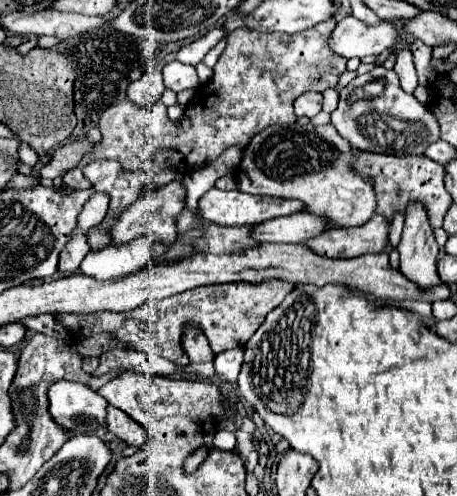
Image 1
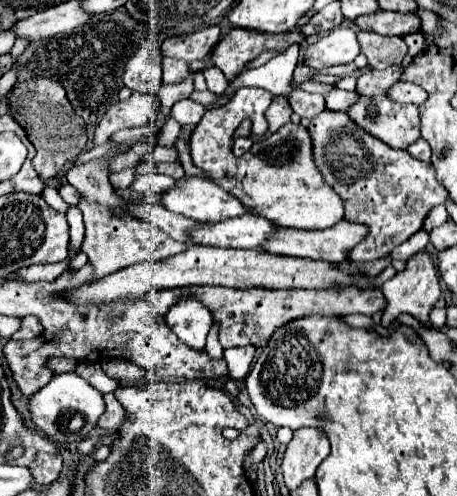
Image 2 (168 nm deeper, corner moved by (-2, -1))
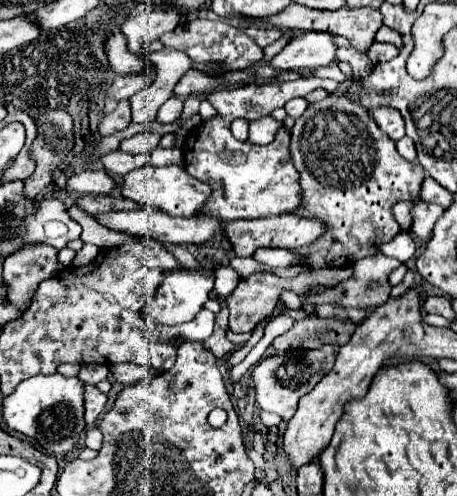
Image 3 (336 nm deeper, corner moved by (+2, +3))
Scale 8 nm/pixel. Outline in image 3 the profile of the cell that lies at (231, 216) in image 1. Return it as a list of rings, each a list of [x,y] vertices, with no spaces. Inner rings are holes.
[[[145,164],[143,168],[135,168],[123,176],[123,182],[119,186],[119,192],[123,198],[129,198],[141,206],[163,210],[171,216],[193,216],[197,212],[197,206],[205,202],[211,194],[209,186],[197,182],[195,178],[189,178],[185,168],[181,166],[151,166]]]

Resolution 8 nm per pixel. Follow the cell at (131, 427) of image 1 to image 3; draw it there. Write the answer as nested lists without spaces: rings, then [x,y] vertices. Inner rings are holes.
[[[85,386],[85,422],[91,426],[95,424],[97,416],[103,412],[107,396],[103,392],[99,392],[95,386]]]

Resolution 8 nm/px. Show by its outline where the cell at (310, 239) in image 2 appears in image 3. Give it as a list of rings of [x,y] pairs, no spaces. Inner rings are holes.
[[[279,214],[279,216],[265,216],[253,220],[237,220],[237,222],[221,222],[227,240],[231,242],[237,256],[251,256],[259,246],[277,246],[277,248],[299,248],[309,242],[315,242],[319,232],[325,230],[323,222],[297,218],[295,214]]]

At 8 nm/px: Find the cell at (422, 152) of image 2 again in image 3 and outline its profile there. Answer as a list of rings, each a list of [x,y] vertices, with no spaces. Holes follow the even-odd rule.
[[[403,136],[395,146],[397,146],[397,152],[399,152],[405,160],[409,160],[409,162],[415,162],[415,160],[417,160],[415,146],[413,146],[413,140],[411,140],[409,136]]]

